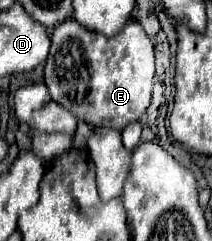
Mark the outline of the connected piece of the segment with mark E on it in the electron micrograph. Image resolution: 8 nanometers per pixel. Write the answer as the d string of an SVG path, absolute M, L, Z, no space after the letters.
M67 18L53 26L51 52L45 62L43 80L51 98L63 104L63 108L67 108L67 112L71 112L77 120L83 120L93 128L123 130L127 124L137 122L145 114L147 106L151 104L153 78L155 78L155 52L141 22L129 20L121 28L121 32L117 32L117 36L111 38L95 30L83 28L75 18Z

